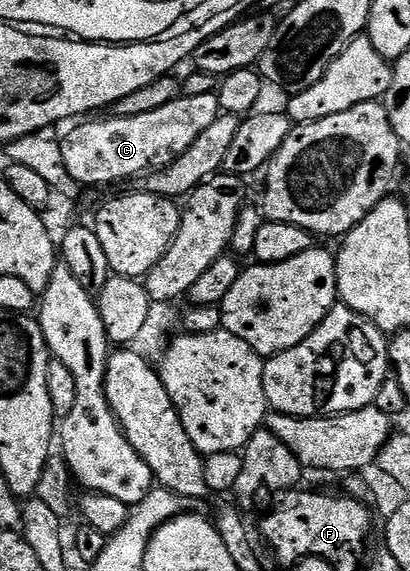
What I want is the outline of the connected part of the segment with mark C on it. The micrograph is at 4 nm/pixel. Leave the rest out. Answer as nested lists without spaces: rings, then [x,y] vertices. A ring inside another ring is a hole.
[[[214,93],[200,94],[194,97],[180,95],[176,100],[167,102],[167,106],[159,106],[159,110],[151,110],[151,114],[135,114],[134,116],[113,116],[109,120],[93,120],[81,122],[78,128],[64,133],[62,144],[63,163],[68,174],[80,184],[117,184],[120,180],[133,180],[155,171],[157,168],[166,168],[175,158],[215,122],[215,118],[222,115],[221,104]]]

